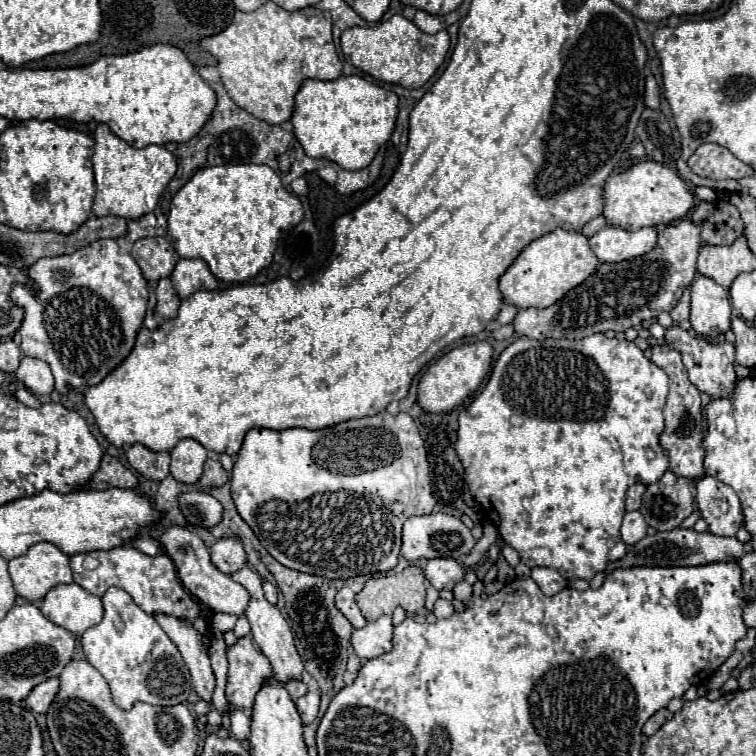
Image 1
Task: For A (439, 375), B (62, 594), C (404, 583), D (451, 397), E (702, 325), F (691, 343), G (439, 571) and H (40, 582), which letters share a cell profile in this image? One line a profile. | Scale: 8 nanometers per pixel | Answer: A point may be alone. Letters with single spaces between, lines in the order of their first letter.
A D
B
C
E
F
G
H

